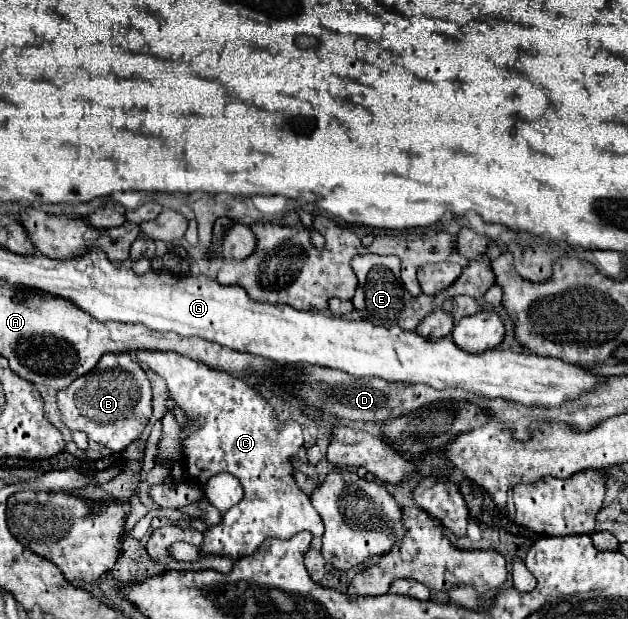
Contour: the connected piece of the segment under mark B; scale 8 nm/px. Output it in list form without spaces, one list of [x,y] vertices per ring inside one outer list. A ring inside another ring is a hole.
[[[104,354],[96,366],[96,372],[88,372],[80,378],[76,378],[68,388],[58,392],[58,408],[62,412],[62,420],[70,430],[82,430],[88,434],[90,440],[120,452],[124,450],[128,444],[132,444],[142,428],[144,428],[144,420],[150,418],[150,402],[152,402],[152,390],[150,390],[150,382],[144,374],[144,370],[138,366],[138,362],[130,356],[130,354]]]

